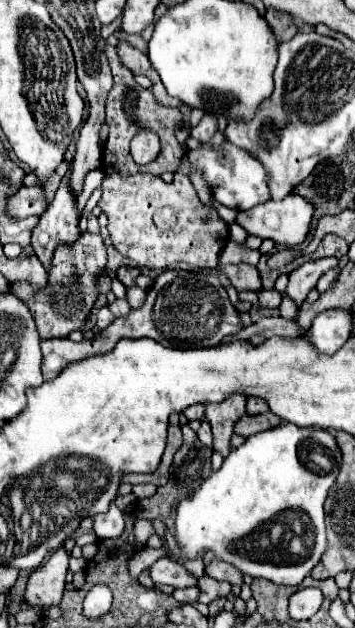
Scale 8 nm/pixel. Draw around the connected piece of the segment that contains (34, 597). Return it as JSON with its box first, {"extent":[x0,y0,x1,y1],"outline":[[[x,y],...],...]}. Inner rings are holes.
{"extent":[23,547,69,607],"outline":[[[61,547],[43,563],[43,567],[31,573],[23,599],[33,607],[59,605],[63,597],[67,569],[69,569],[69,555]]]}

